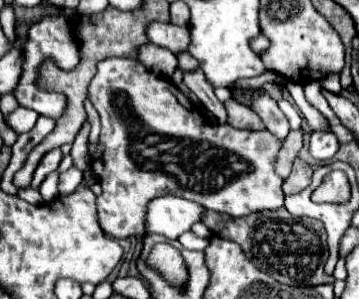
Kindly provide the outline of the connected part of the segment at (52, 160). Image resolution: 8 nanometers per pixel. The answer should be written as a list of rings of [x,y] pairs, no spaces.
[[[53,148],[51,152],[47,152],[47,154],[43,156],[43,160],[39,162],[39,166],[37,166],[35,174],[33,174],[31,188],[35,188],[35,190],[37,190],[37,188],[41,186],[41,182],[45,180],[45,176],[47,176],[49,172],[57,170],[57,166],[59,166],[59,162],[61,162],[61,158],[63,158],[63,154],[61,154],[61,150],[59,150],[59,148]]]

